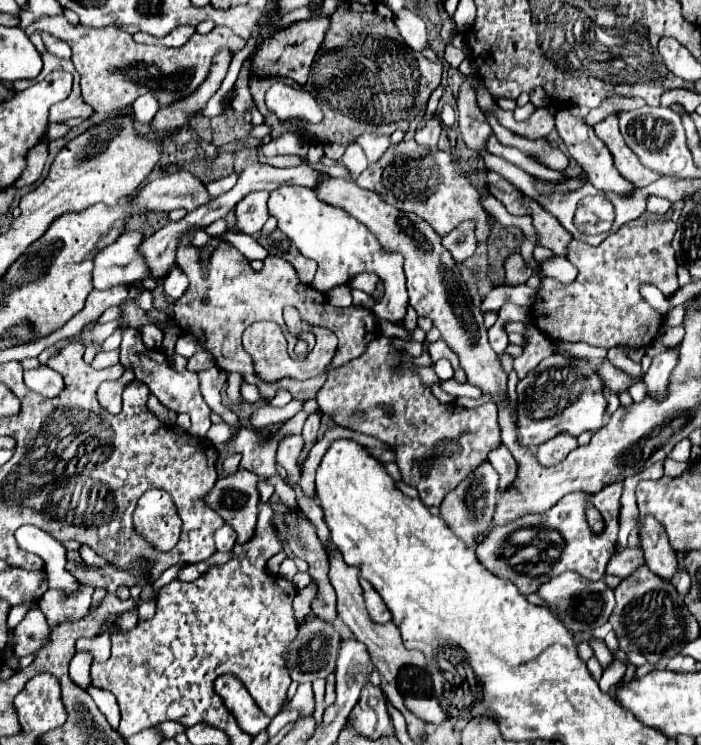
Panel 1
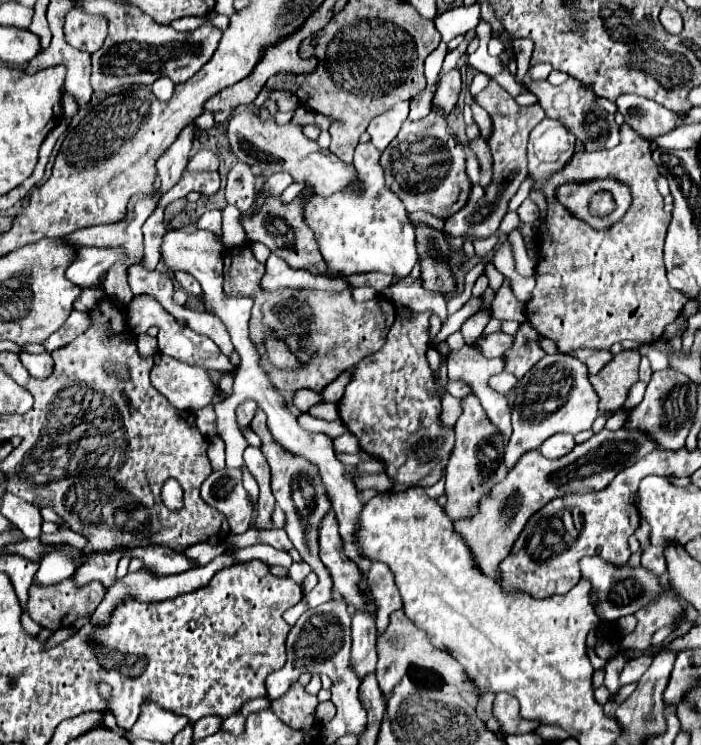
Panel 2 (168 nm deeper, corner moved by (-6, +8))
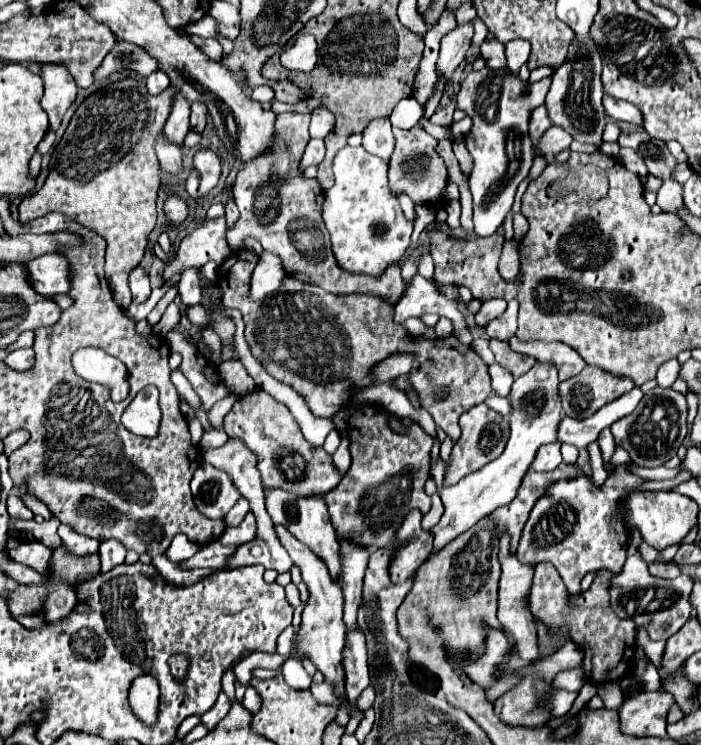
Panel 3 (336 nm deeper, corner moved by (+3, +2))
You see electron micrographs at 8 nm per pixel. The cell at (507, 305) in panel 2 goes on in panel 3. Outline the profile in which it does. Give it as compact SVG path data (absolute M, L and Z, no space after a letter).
M507 240L503 244L503 254L501 254L501 262L499 262L499 272L503 276L503 280L513 280L519 272L519 258L517 258L517 242L515 240Z

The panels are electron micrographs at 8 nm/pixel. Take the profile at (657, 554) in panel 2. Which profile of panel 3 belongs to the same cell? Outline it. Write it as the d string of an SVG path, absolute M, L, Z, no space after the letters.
M651 562L649 572L657 578L669 578L669 580L677 578L681 574L681 570L675 562Z

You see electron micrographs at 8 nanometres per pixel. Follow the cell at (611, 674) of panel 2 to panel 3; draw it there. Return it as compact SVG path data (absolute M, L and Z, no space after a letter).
M617 684L599 686L599 696L605 702L605 708L609 708L609 710L617 710L623 704L623 700L625 700L623 692L621 692L621 688Z

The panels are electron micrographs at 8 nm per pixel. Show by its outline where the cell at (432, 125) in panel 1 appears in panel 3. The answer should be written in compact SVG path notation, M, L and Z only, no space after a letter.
M471 22L457 24L455 30L451 30L449 34L443 36L437 66L443 70L443 74L445 74L447 80L453 76L455 68L457 68L459 62L465 58L465 52L467 52L469 46L471 46L471 36L473 36L473 26L471 26Z

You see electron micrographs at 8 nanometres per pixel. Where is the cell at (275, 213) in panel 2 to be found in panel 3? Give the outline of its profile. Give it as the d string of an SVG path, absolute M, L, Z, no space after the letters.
M275 114L275 136L271 148L243 164L233 186L235 204L241 212L235 228L227 232L227 242L233 250L243 250L243 240L253 236L261 242L263 250L277 254L283 260L287 276L325 288L331 294L373 294L397 304L403 296L405 284L399 264L391 264L383 276L355 276L343 272L331 252L329 232L321 218L325 192L317 178L305 178L299 172L299 162L309 142L309 114Z

